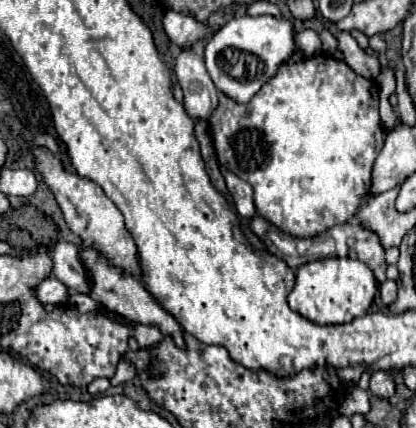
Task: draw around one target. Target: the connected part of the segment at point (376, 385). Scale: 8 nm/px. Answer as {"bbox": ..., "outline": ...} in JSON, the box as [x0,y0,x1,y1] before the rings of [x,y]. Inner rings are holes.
{"bbox":[369,371,395,399],"outline":[[[375,371],[371,377],[369,391],[381,399],[387,399],[395,393],[395,379],[389,371]]]}

